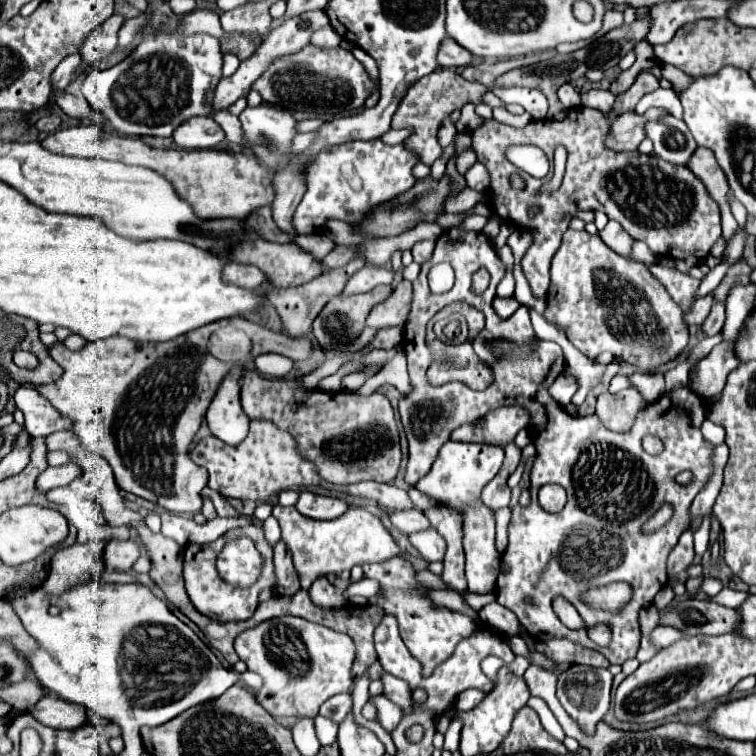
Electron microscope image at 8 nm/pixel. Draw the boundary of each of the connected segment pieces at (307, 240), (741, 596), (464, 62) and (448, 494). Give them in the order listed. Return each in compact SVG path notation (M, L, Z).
M308 234L308 236L296 236L294 240L302 250L310 252L316 258L324 258L326 254L332 252L332 248L336 246L328 236L324 234Z
M722 588L720 594L716 594L714 598L710 598L702 592L697 594L697 598L701 600L714 600L714 602L724 604L724 606L728 606L728 608L738 608L744 600L750 598L750 592L740 592L740 590L732 590L732 588Z
M446 38L440 46L438 52L438 64L442 68L460 68L460 66L468 66L474 62L474 56L462 48L458 42L454 42L452 38Z
M448 440L442 448L440 454L436 458L436 462L432 464L432 470L420 478L416 482L416 488L420 492L426 492L428 496L434 496L436 500L440 500L442 504L462 510L466 514L464 520L464 552L466 552L466 580L468 580L468 590L476 592L476 594L490 594L496 588L496 578L500 574L500 554L494 548L494 512L490 508L486 508L480 502L480 490L498 474L500 466L504 462L504 448L498 444L474 444L474 442L454 442Z

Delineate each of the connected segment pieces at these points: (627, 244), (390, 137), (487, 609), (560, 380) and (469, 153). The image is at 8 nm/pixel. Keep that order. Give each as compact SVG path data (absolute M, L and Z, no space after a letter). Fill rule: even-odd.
M608 220L606 228L602 230L602 236L600 236L614 252L618 254L628 254L630 248L632 248L632 238L622 230L622 226L614 220Z
M390 130L382 136L382 140L386 144L402 144L410 134L412 134L412 130Z
M490 602L486 604L480 612L478 612L480 620L484 624L496 628L500 632L504 632L504 636L520 636L520 622L516 618L516 614L512 614L510 610L506 610L504 606L500 606L498 602Z
M562 372L562 374L554 380L554 384L550 386L550 396L556 398L558 404L568 406L570 400L572 400L572 396L574 396L574 392L576 392L576 388L578 388L578 386L576 386L574 376L570 376L568 372Z
M466 148L466 150L462 150L462 152L456 156L456 168L458 168L460 174L464 174L474 162L476 162L474 148Z

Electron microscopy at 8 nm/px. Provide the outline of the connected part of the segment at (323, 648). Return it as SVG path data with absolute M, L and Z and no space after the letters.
M298 616L270 618L238 634L236 654L250 672L260 674L262 688L254 694L256 702L274 718L316 718L318 708L332 696L350 692L354 640L342 632L302 620Z

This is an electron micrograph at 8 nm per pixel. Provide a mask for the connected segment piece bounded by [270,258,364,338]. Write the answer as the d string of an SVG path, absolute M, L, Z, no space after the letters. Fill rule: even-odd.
M356 258L348 266L330 270L328 274L322 274L322 278L314 278L314 282L308 282L308 284L296 286L296 288L286 288L286 290L278 288L278 292L272 292L270 294L270 302L276 308L276 312L280 314L280 320L282 320L282 326L284 326L284 334L290 336L290 338L302 338L308 332L312 332L312 322L322 312L322 308L326 306L326 302L330 302L330 298L338 296L340 290L344 288L344 284L348 282L348 278L356 270L360 270L362 266L364 266L362 258Z

